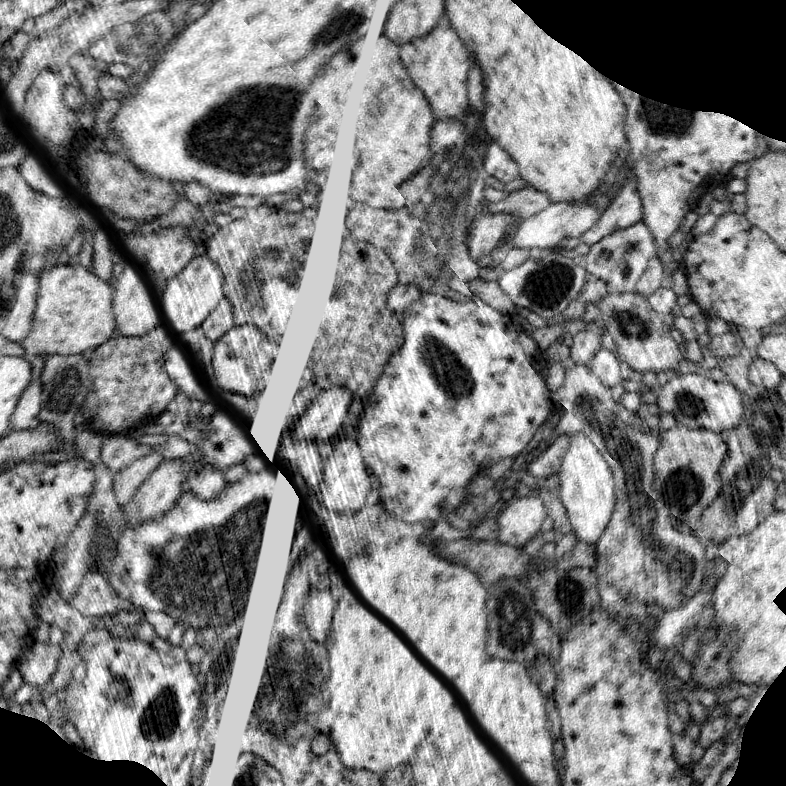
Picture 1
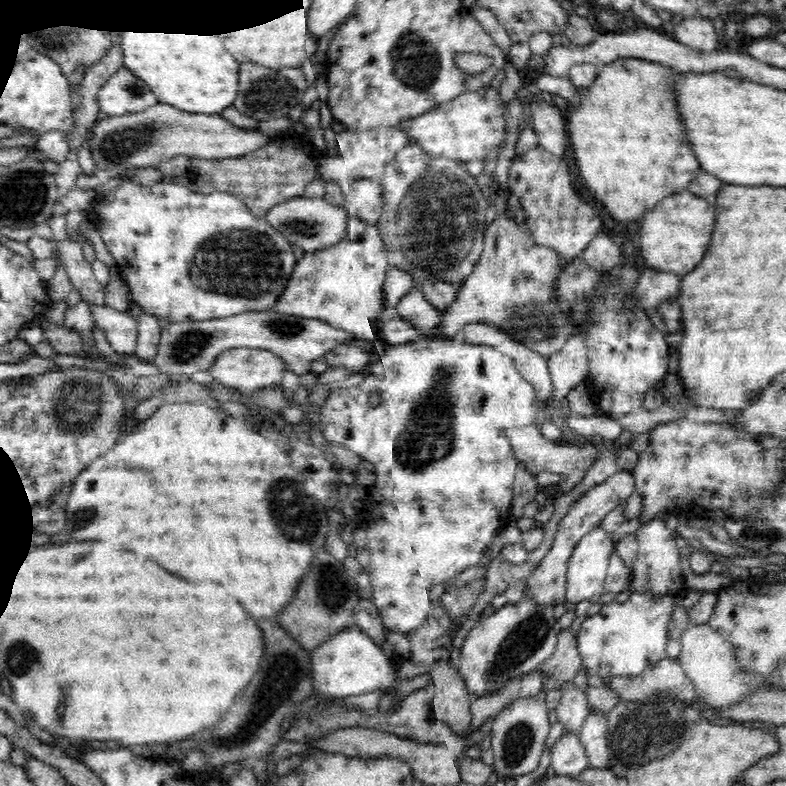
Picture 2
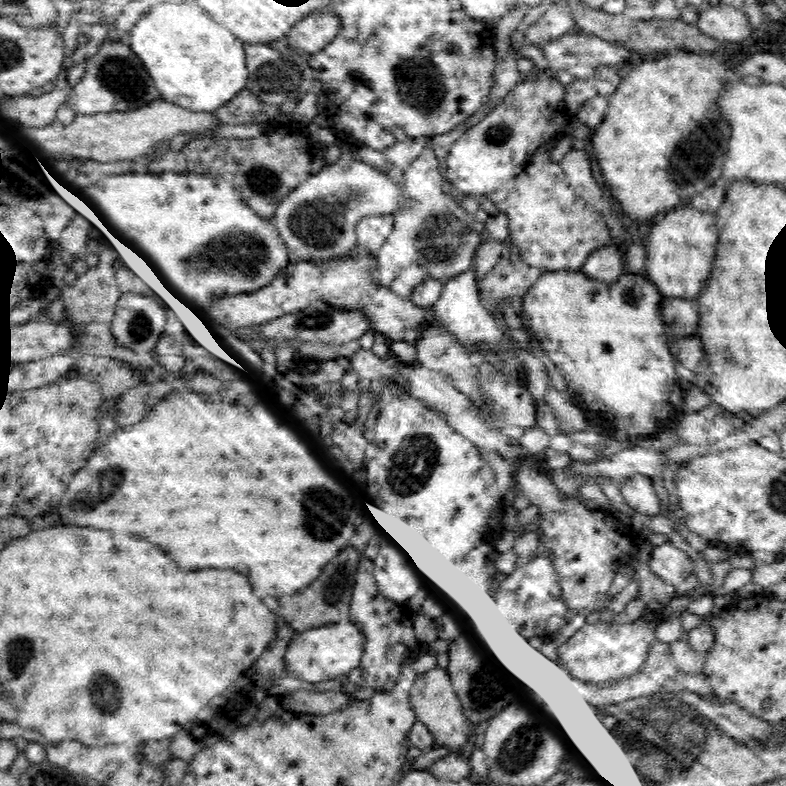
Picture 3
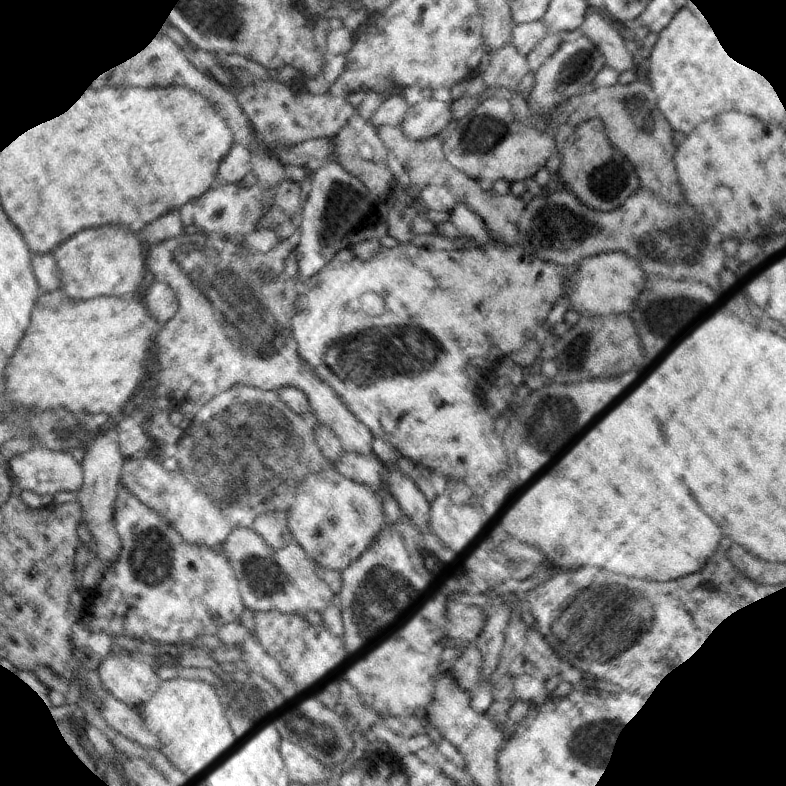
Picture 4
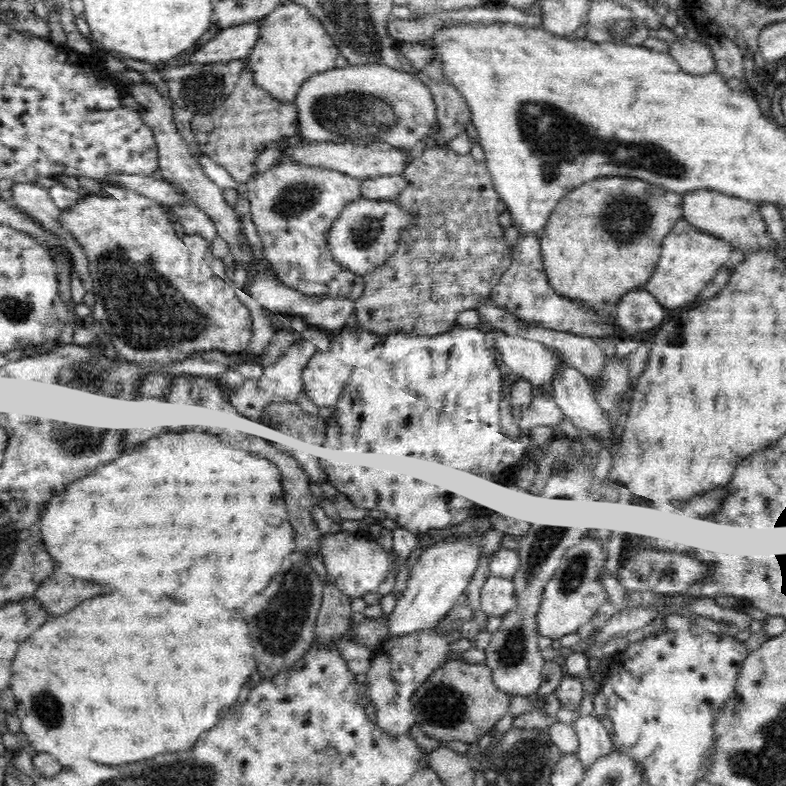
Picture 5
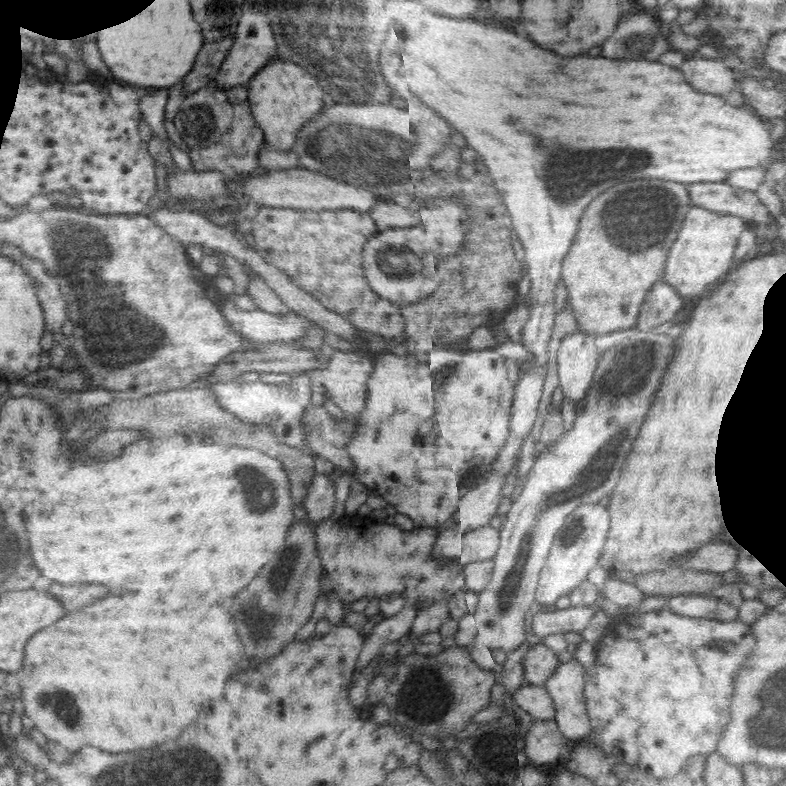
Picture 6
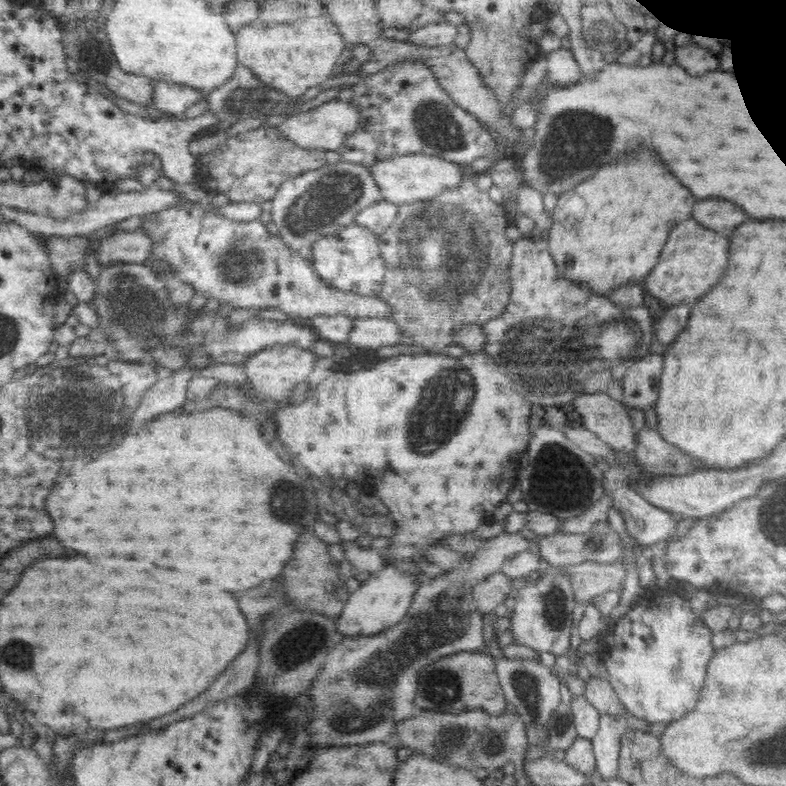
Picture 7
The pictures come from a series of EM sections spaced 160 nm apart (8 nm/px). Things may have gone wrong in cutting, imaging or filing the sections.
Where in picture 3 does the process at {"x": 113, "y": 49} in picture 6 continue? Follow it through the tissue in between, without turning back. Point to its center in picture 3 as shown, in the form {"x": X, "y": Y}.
{"x": 195, "y": 62}

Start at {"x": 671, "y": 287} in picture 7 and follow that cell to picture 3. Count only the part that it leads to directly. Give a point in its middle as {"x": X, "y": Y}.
{"x": 681, "y": 253}

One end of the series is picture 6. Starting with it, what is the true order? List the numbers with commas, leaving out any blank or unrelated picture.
6, 5, 1, 7, 4, 2, 3

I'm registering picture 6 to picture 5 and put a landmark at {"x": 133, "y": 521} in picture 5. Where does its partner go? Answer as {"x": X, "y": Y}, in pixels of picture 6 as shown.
{"x": 128, "y": 525}

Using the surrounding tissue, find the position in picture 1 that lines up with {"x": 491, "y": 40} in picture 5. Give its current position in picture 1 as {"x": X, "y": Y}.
{"x": 102, "y": 151}

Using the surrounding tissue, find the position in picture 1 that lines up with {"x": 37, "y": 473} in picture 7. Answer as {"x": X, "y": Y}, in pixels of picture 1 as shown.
{"x": 318, "y": 752}

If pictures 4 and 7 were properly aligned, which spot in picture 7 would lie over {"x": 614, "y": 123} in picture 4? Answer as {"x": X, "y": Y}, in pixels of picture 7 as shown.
{"x": 476, "y": 723}

